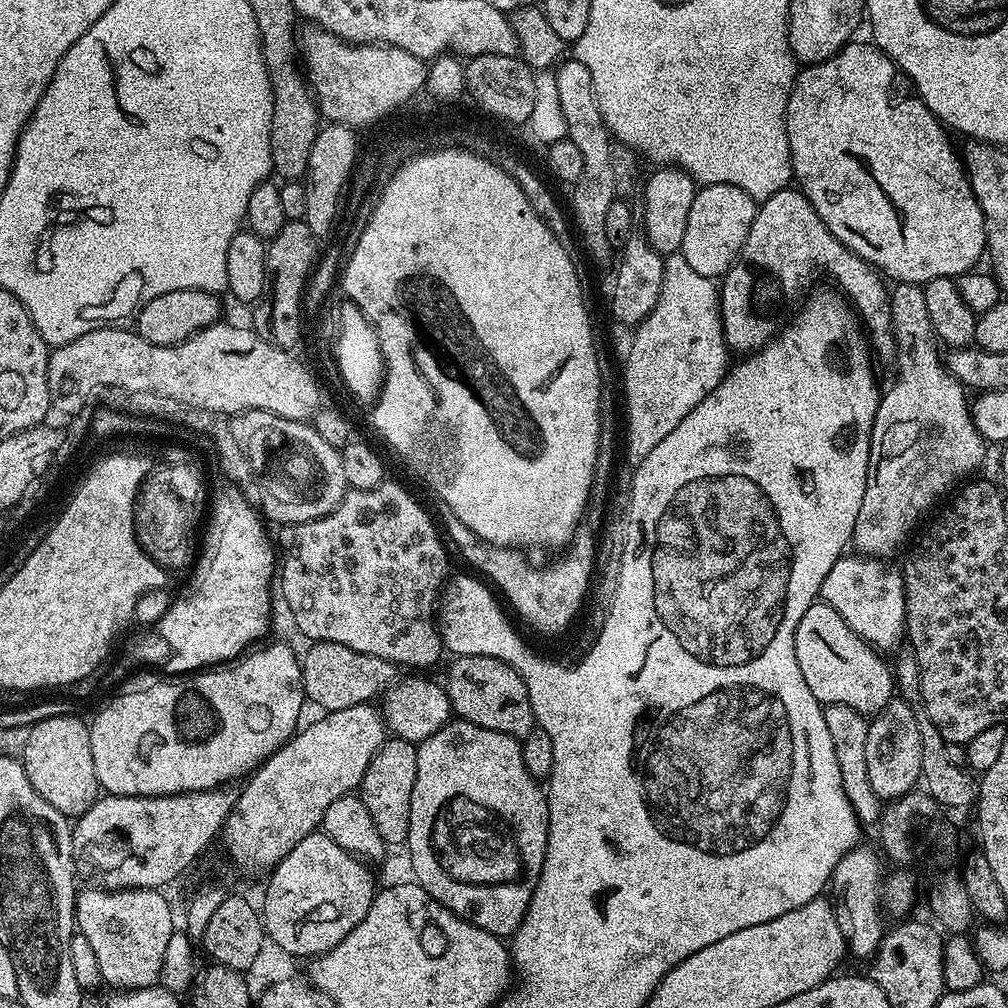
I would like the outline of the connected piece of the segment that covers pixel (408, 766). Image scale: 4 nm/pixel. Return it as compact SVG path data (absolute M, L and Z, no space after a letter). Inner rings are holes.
M399 738L385 739L384 745L374 754L370 766L366 766L366 774L362 778L358 795L370 810L370 818L374 818L374 826L378 826L378 834L382 834L385 845L407 845L410 830L410 794L414 794L414 778L418 774L417 745L409 740Z

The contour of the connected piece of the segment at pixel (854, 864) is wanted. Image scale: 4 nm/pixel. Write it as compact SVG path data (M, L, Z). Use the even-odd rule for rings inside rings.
M864 847L851 848L842 858L842 862L838 862L830 881L830 888L831 891L836 891L836 921L846 937L847 951L868 962L884 941L886 923L884 924L883 918L880 917L880 912L882 913L882 889L886 883L886 872L880 869L881 857L876 857L870 849Z

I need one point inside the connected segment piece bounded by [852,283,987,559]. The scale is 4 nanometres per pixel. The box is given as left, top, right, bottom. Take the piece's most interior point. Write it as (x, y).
(923, 442)

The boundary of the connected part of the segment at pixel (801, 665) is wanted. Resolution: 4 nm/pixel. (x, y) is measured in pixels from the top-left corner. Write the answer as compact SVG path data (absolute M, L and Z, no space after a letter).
M817 602L802 614L794 638L794 650L798 658L798 670L810 686L810 694L821 706L841 704L854 706L854 710L875 714L883 710L894 698L894 672L883 655L867 644L828 604Z

